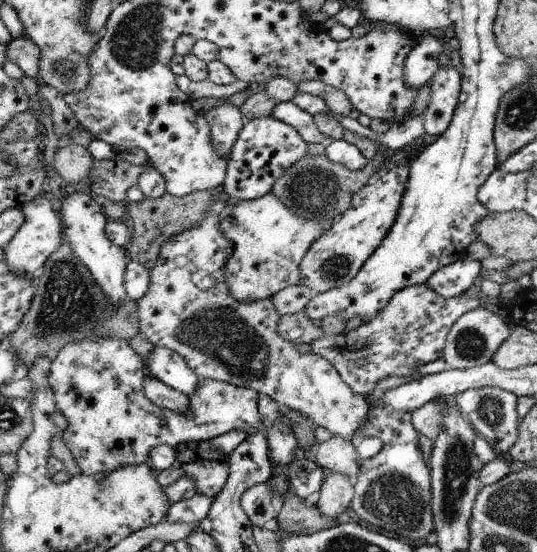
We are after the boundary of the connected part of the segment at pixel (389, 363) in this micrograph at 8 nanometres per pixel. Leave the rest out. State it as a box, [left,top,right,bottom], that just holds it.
[311,284,508,396]

